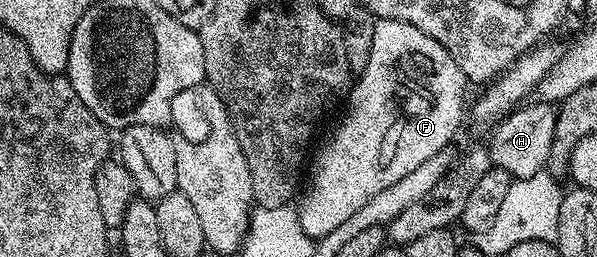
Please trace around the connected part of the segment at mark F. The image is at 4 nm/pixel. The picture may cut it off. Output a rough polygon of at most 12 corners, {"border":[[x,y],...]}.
{"border":[[377,19],[348,109],[310,164],[307,236],[445,151],[458,62]]}

